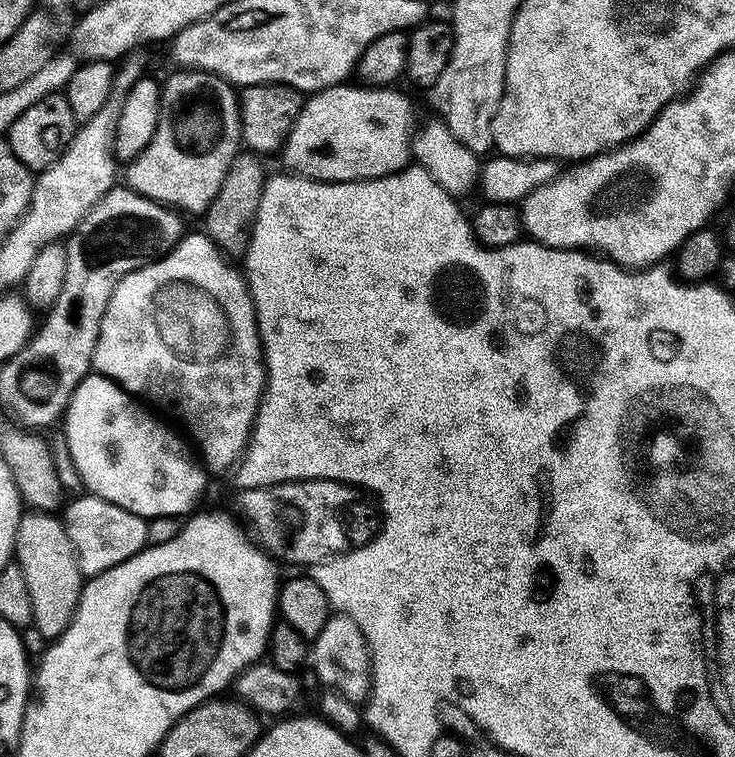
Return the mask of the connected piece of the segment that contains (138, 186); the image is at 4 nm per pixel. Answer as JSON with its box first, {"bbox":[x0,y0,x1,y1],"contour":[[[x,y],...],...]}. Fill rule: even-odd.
{"bbox":[127,70,242,214],"contour":[[[176,70],[168,81],[163,81],[160,90],[159,122],[155,134],[147,146],[127,163],[127,187],[151,200],[159,200],[177,210],[189,208],[197,214],[203,213],[208,203],[218,194],[222,179],[226,178],[226,170],[230,162],[242,148],[242,125],[240,123],[240,105],[233,85],[220,76],[209,72],[195,70]]]}

